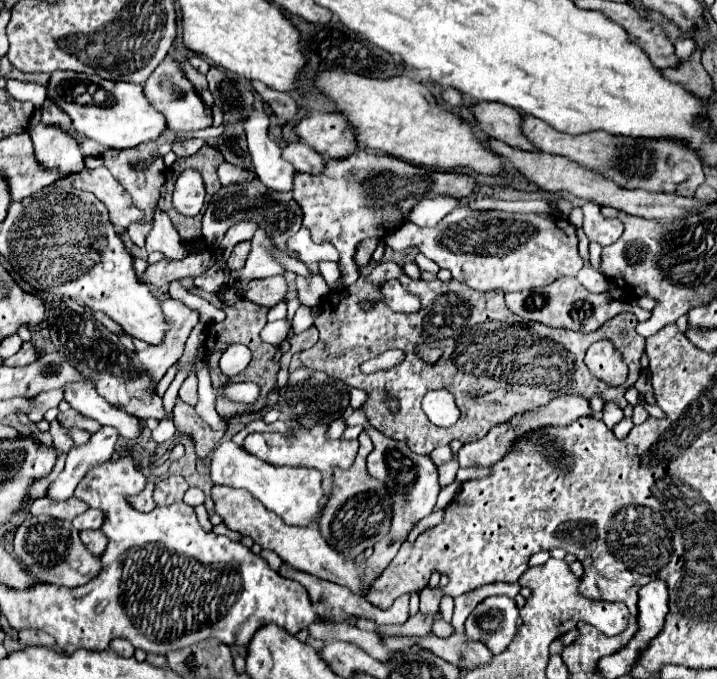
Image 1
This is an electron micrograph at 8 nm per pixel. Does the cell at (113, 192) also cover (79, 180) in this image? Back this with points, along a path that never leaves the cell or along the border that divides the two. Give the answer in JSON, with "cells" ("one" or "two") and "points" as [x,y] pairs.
{"cells":"one","points":[[94,186]]}

